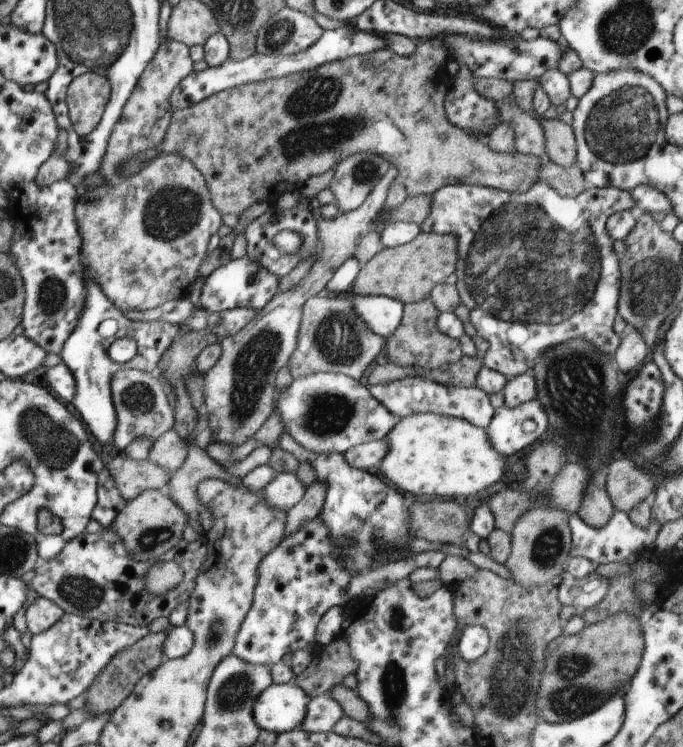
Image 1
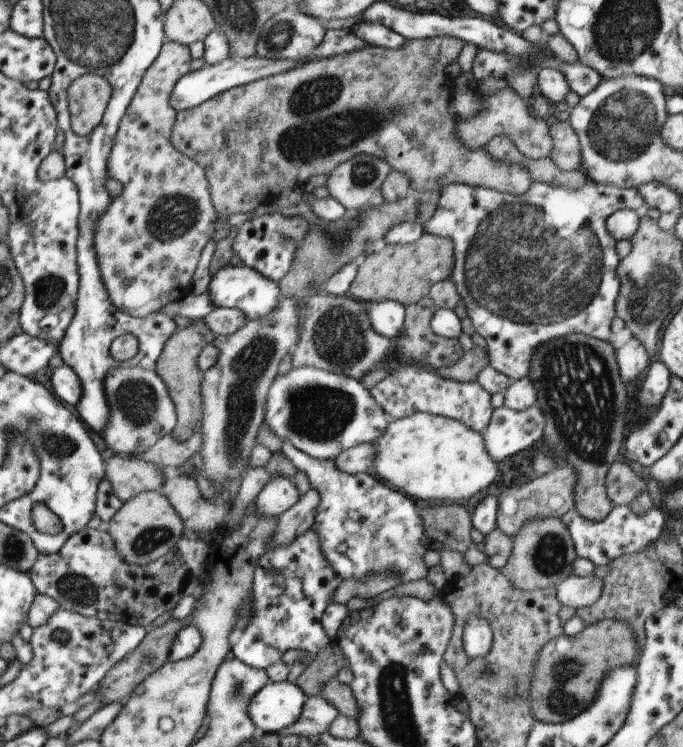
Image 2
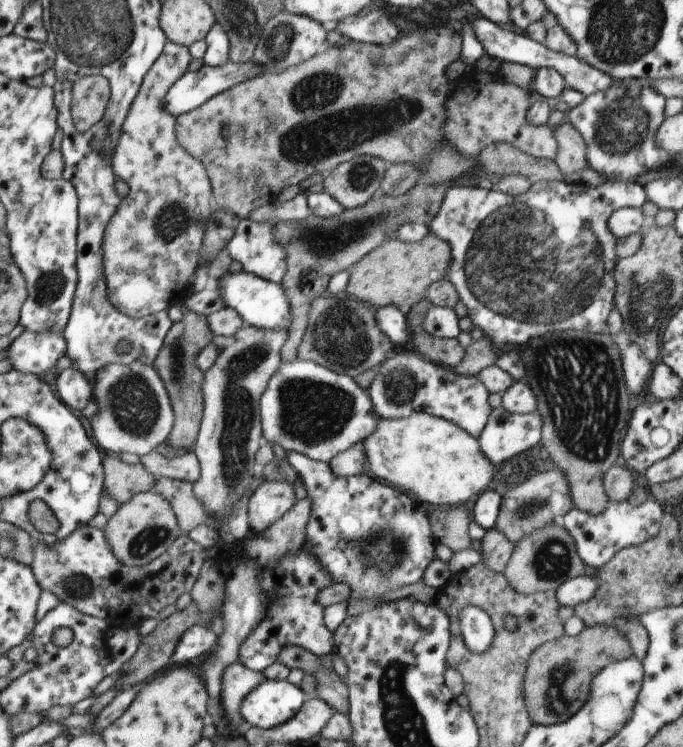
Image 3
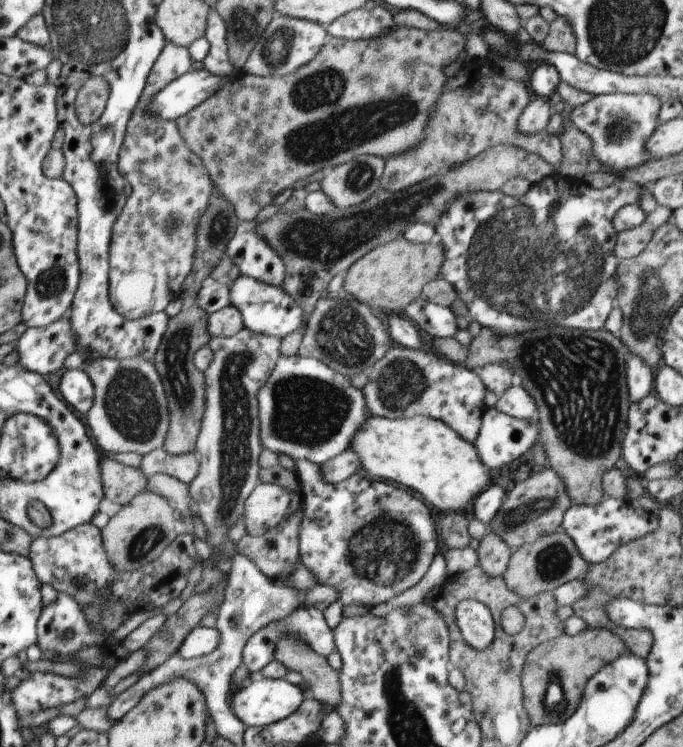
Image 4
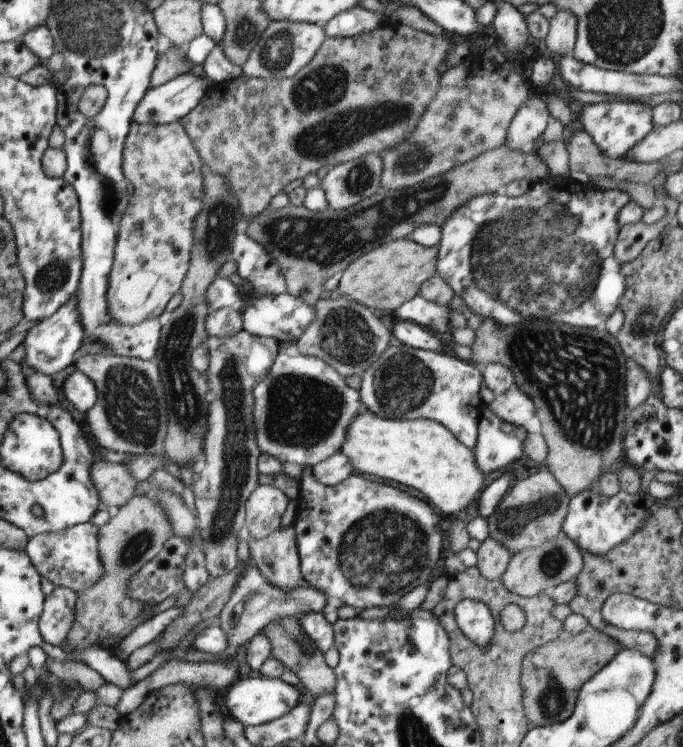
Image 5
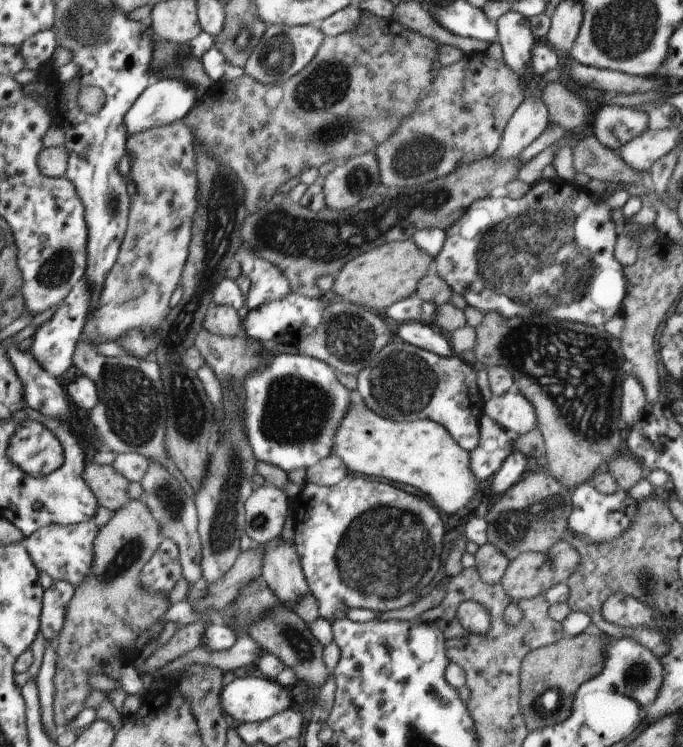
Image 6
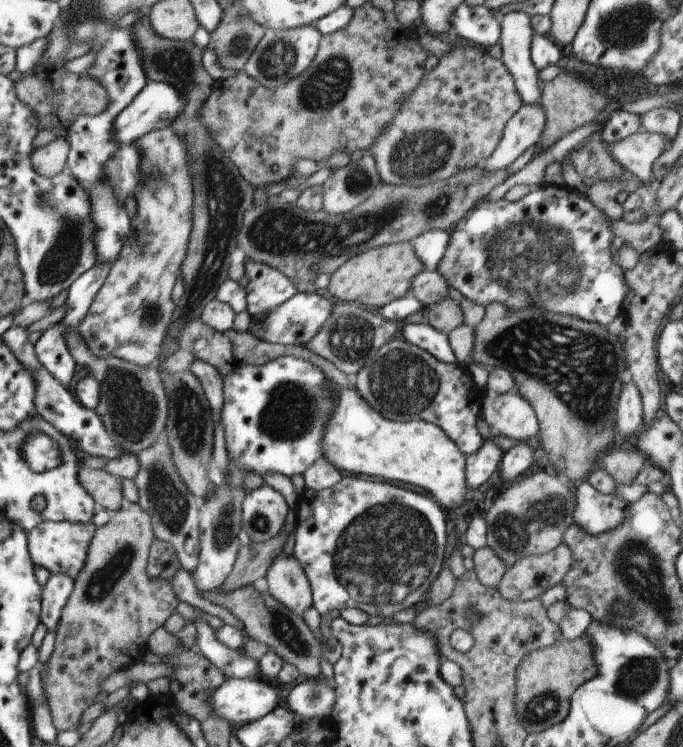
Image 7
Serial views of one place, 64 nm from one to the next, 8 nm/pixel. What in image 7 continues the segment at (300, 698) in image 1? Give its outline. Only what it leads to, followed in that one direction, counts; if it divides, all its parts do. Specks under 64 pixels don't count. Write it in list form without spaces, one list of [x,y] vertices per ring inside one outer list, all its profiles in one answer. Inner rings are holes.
[[[226,677],[210,700],[212,710],[235,728],[264,718],[278,706],[285,705],[287,697],[278,693],[278,688],[264,678],[250,680]]]

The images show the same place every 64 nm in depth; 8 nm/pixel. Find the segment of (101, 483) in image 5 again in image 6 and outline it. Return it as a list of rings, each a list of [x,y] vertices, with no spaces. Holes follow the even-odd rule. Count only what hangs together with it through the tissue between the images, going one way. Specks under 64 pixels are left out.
[[[88,464],[84,469],[84,479],[99,498],[101,507],[115,512],[127,503],[130,481],[116,472],[112,465]]]

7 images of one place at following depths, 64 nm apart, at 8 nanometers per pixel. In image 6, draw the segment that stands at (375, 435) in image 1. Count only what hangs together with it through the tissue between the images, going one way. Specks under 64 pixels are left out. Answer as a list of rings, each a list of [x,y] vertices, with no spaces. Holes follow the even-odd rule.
[[[301,353],[279,354],[268,366],[252,370],[244,378],[242,390],[246,394],[242,424],[254,458],[287,473],[298,468],[309,469],[331,455],[335,430],[357,397],[340,383],[329,364]]]

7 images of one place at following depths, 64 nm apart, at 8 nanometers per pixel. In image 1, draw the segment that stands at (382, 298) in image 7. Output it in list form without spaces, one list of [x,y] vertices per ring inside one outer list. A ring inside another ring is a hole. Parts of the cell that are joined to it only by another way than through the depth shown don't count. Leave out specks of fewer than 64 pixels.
[[[436,232],[420,233],[412,242],[394,248],[384,248],[366,264],[362,265],[351,292],[354,294],[372,294],[386,296],[404,304],[415,303],[430,298],[430,293],[438,284],[446,283],[453,279],[458,260],[458,236],[456,234],[438,234]]]

